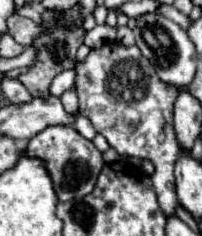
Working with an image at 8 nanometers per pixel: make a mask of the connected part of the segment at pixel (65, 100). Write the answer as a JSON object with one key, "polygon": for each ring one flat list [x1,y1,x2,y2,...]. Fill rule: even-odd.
{"polygon":[[68,89,68,91,60,97,60,101,62,101,62,105,66,107,66,111,76,113,76,109,78,109,78,95,76,95,76,89]]}

